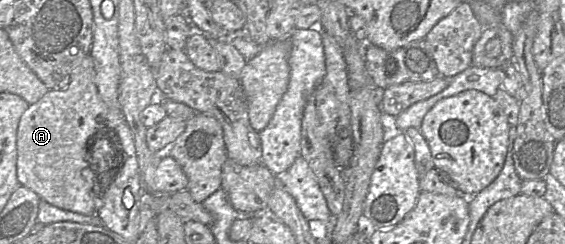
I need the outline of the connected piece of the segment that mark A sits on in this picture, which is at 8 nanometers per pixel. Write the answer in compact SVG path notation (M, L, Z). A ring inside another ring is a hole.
M88 54L73 69L65 89L49 90L39 101L28 107L19 121L17 131L17 179L20 185L35 192L48 204L83 215L95 215L97 211L94 202L94 174L88 169L85 150L92 142L97 142L98 136L92 138L92 135L105 125L107 118L107 107L98 93L95 77L94 61Z

